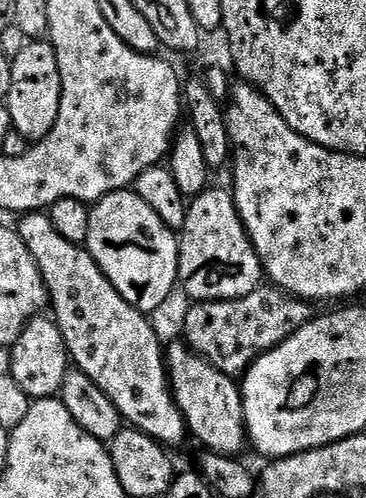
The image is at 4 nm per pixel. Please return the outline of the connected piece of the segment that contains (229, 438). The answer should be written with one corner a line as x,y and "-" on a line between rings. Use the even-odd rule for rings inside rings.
187,345
167,347
166,350
166,375
170,383
170,391
175,399
176,407
184,417
184,425
201,442
208,446
209,451
229,456
239,455
239,450
246,446
246,431
244,429
244,406
240,400
240,386
229,375
218,368
214,368
205,358
201,358
195,350

